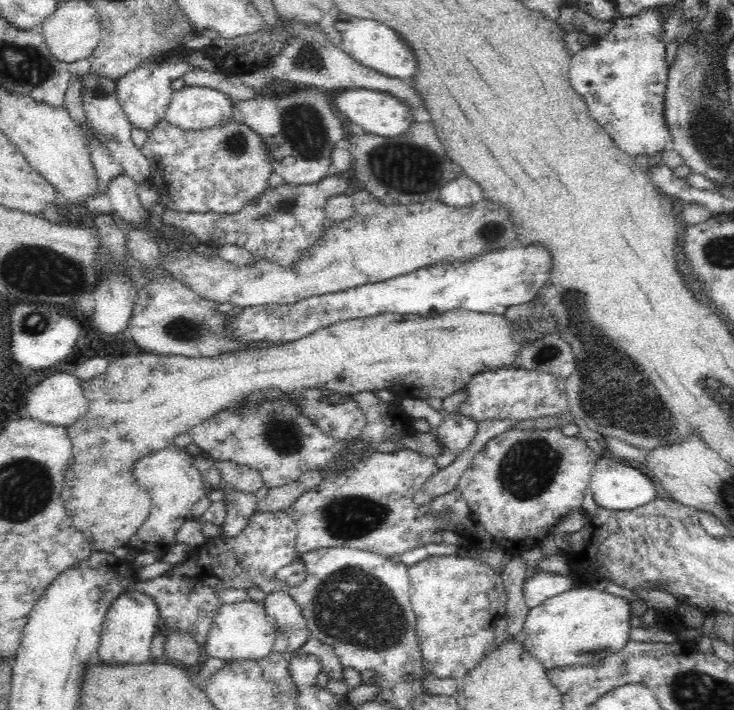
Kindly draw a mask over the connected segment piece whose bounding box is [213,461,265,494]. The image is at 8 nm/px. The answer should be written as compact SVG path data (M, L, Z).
M215 461L213 467L220 471L222 480L230 483L236 490L254 494L265 486L262 474L247 466L229 461Z

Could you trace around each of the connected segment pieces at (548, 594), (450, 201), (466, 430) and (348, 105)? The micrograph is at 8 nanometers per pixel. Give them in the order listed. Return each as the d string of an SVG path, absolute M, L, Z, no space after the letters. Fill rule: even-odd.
M538 571L533 576L526 577L523 595L526 606L534 608L540 606L548 598L552 598L572 590L576 587L576 580L570 574L554 574Z
M462 174L459 178L453 179L440 188L440 196L437 200L448 207L473 206L474 203L481 202L484 199L482 190L478 183Z
M457 412L444 414L442 424L438 424L436 428L438 443L445 450L435 457L441 468L446 468L455 461L458 454L472 442L477 428L478 422Z
M344 89L334 94L332 98L336 98L331 100L336 113L344 120L362 127L368 134L400 136L400 134L406 134L406 130L410 130L412 122L415 121L408 103L390 93L374 89Z

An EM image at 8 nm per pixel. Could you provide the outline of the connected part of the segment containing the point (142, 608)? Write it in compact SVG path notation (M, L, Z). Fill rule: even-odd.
M132 590L132 592L124 592L110 605L108 612L102 624L102 632L100 637L100 646L98 647L98 662L104 665L134 665L152 662L151 649L155 632L159 629L159 610L154 599L143 592Z

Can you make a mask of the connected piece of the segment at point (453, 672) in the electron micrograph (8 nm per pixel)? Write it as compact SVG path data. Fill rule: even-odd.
M429 556L408 567L411 584L410 602L416 615L417 639L422 649L426 674L435 678L452 678L458 682L485 658L494 641L496 619L505 616L507 592L502 575L491 566L469 556Z

